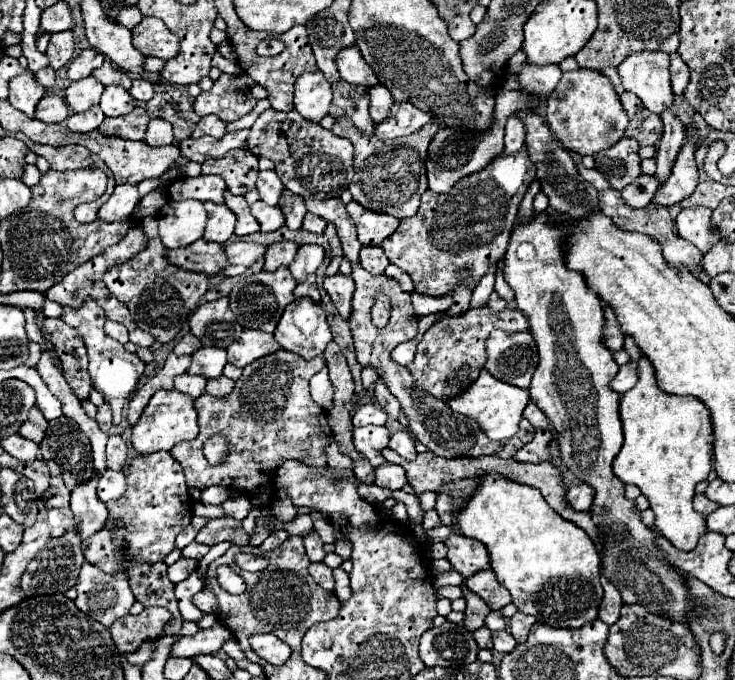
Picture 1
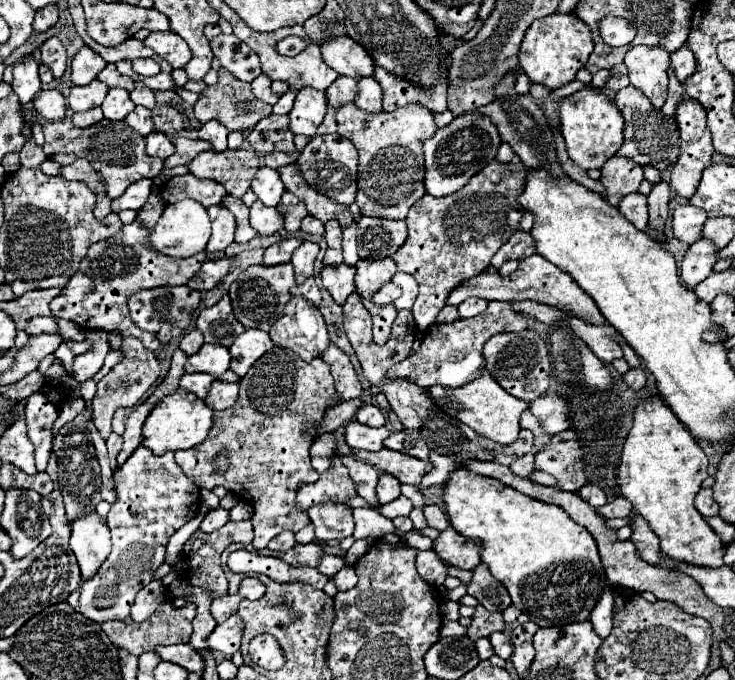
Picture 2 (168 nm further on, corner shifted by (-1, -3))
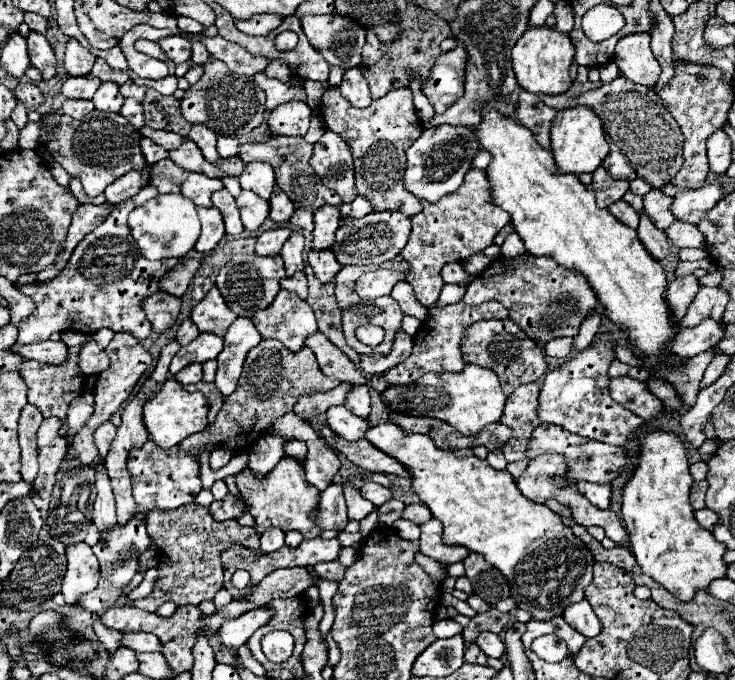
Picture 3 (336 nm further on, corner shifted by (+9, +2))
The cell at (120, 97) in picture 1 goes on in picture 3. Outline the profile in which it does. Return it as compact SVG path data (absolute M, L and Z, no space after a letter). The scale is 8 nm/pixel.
M102 82L102 86L96 90L92 102L94 102L94 106L98 110L120 112L120 108L124 104L124 96L118 92L118 84L116 82Z

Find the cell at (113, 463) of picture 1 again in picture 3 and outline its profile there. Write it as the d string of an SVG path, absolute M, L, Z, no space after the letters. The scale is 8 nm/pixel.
M106 420L104 424L100 424L100 426L96 428L96 432L94 432L94 442L96 442L96 448L98 448L100 458L104 458L104 456L108 454L114 436L116 436L116 426L114 426L110 420Z

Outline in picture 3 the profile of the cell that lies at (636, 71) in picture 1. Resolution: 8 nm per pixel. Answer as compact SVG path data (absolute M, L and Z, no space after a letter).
M638 32L618 40L614 62L628 80L644 86L654 86L660 76L660 64L650 50L650 34Z

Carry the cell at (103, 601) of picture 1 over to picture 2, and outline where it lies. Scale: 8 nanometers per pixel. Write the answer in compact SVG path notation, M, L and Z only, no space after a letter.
M140 445L112 477L116 493L116 501L108 513L112 551L96 575L82 581L78 589L80 613L96 623L112 619L124 621L130 617L136 593L152 581L154 571L164 563L168 539L200 511L200 491L176 465L172 451L156 457L150 449Z

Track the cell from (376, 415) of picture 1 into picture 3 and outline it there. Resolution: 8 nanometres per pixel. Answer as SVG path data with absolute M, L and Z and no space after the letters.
M352 386L350 392L346 394L346 400L344 400L344 406L360 416L360 418L368 418L370 414L370 394L368 394L368 386Z

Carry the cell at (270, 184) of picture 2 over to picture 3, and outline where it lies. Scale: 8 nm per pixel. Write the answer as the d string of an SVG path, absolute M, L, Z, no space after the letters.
M248 162L240 174L240 186L244 190L252 190L262 198L270 198L272 188L276 184L274 180L274 170L266 162Z

